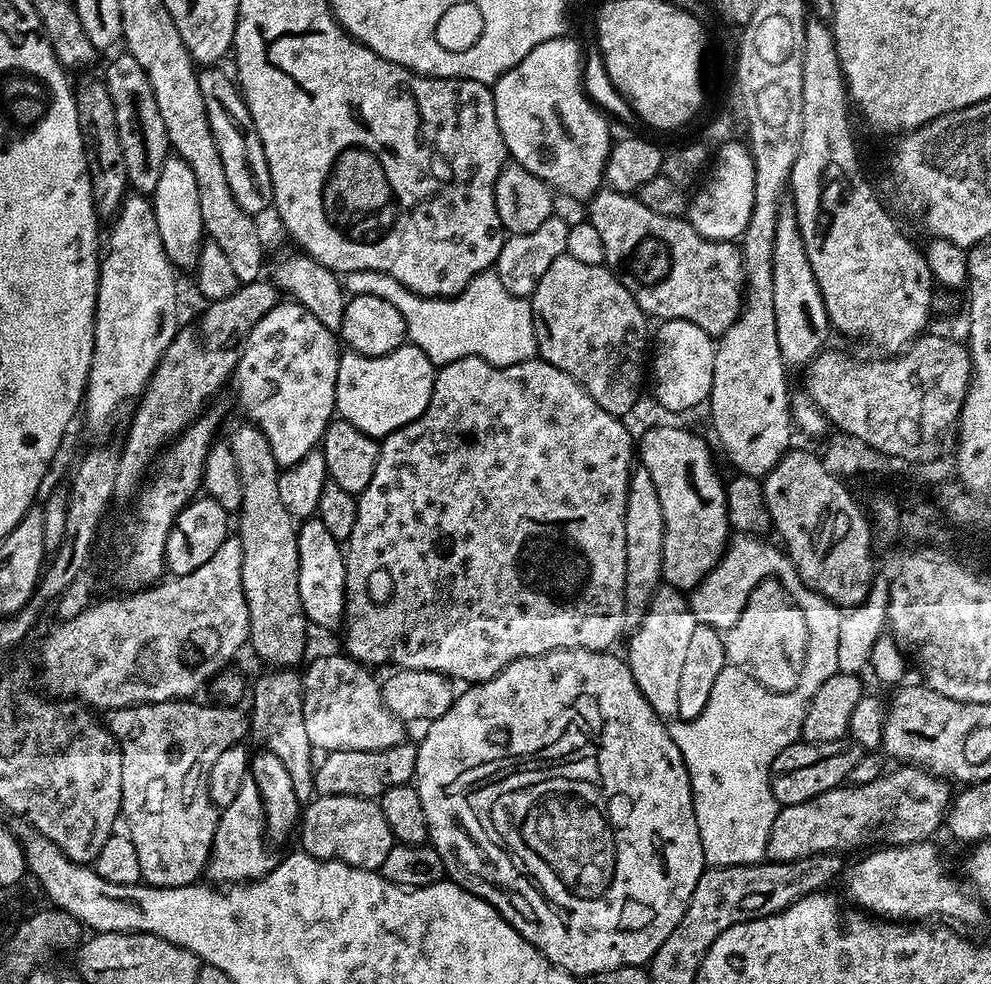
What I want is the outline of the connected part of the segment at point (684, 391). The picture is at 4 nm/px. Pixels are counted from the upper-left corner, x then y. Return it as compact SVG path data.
M685 319L666 320L658 327L652 340L654 358L650 360L650 376L654 378L652 396L655 402L669 411L683 411L703 405L709 399L712 386L715 352L713 337Z

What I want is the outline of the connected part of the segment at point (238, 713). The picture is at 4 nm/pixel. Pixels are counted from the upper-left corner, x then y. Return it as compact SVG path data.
M191 699L167 700L157 704L135 704L133 708L114 708L107 713L106 723L108 729L114 734L114 738L120 743L122 750L122 802L120 811L123 823L128 823L127 835L132 837L134 850L138 850L138 866L140 867L140 878L143 883L152 885L153 888L173 888L174 886L186 886L197 883L205 875L208 867L208 859L212 853L212 843L214 842L214 830L218 830L219 811L210 798L208 789L208 779L210 778L210 766L218 762L222 750L226 750L232 744L243 741L250 732L250 720L240 706L220 706L215 708L212 704L192 704Z

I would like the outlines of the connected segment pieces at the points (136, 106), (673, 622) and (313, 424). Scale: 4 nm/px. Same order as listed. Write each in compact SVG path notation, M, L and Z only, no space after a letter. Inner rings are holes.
M127 54L116 56L102 73L104 85L110 90L110 98L114 98L114 118L118 122L118 138L122 142L122 158L126 158L126 178L129 185L137 193L151 194L158 186L158 178L162 174L162 166L170 155L170 145L166 134L166 122L162 122L162 110L158 110L158 98L154 98L154 90L150 86L150 78L142 66L138 66L138 58Z
M661 583L656 589L654 598L642 618L642 622L635 629L636 632L628 640L628 656L626 663L638 690L642 690L642 698L650 702L650 706L661 718L678 717L678 685L681 684L682 665L685 663L686 649L689 648L690 634L694 633L696 616L692 612L689 597L681 589L671 588L669 584Z
M277 302L274 310L270 310L270 314L250 330L244 339L244 347L240 349L236 370L230 377L231 387L236 387L236 400L241 410L262 430L262 434L266 434L266 442L270 442L270 450L281 469L306 458L306 454L313 452L323 441L328 421L333 419L336 410L334 386L338 382L338 362L342 355L337 333L326 330L310 310L295 302L287 303Z

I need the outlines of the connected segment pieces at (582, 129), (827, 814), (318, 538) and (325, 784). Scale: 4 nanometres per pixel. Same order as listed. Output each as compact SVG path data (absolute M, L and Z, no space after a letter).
M567 35L557 36L555 40L534 46L534 50L530 50L522 62L496 79L492 97L494 110L498 114L498 130L502 130L509 157L557 193L565 192L584 202L601 191L604 168L614 136L608 133L605 113L585 93L582 83L582 48L568 39Z
M896 766L889 776L880 776L877 780L868 780L857 788L841 786L831 788L801 804L785 804L777 811L774 826L770 826L768 843L769 861L790 862L823 852L847 853L847 848L856 848L863 840L868 840L879 830L892 846L902 844L923 844L933 839L939 828L945 823L950 803L949 781L933 775L920 766Z
M309 518L299 525L296 541L298 542L298 594L302 598L302 610L308 618L308 623L315 627L317 624L320 628L339 629L344 619L345 549L341 541L336 540L334 534L326 530L326 526L322 526L318 518Z
M411 742L395 744L377 752L370 750L338 750L328 753L326 762L314 769L314 788L321 796L350 794L379 798L390 786L412 784L416 774L417 745Z

